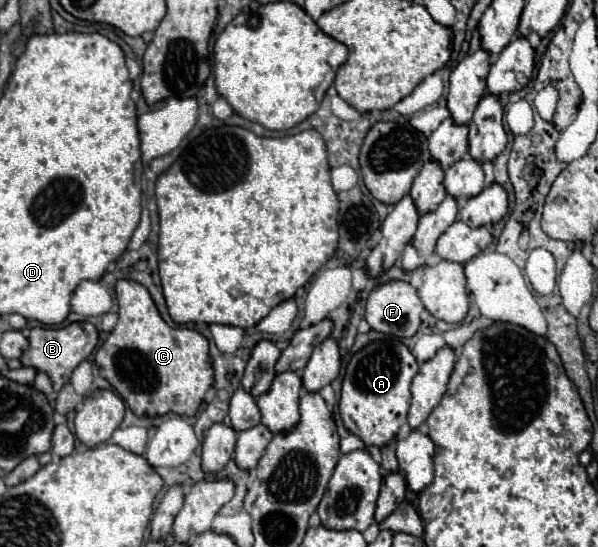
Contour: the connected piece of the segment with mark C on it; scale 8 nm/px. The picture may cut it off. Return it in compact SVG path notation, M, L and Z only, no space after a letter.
M121 279L115 285L115 293L119 323L95 355L101 377L113 385L139 417L157 417L165 413L193 417L203 403L207 389L213 385L209 341L193 328L170 327L141 283Z

